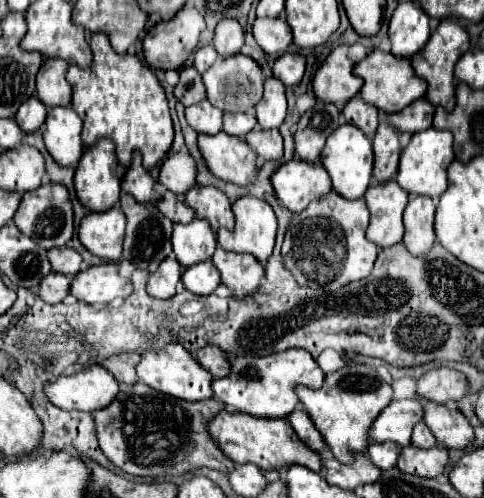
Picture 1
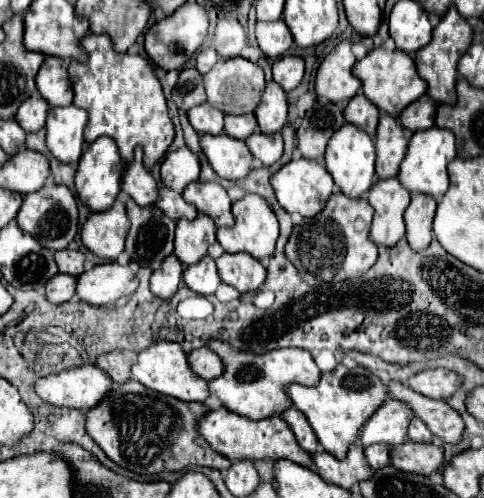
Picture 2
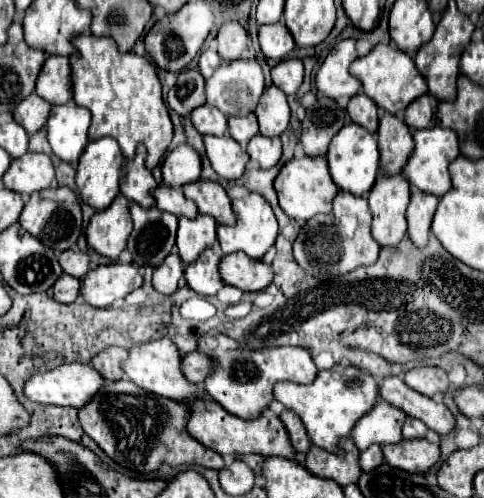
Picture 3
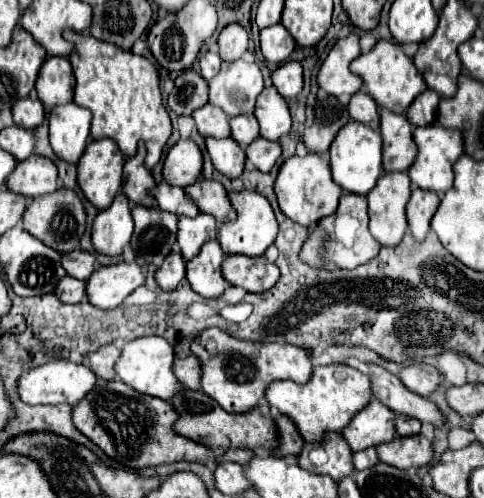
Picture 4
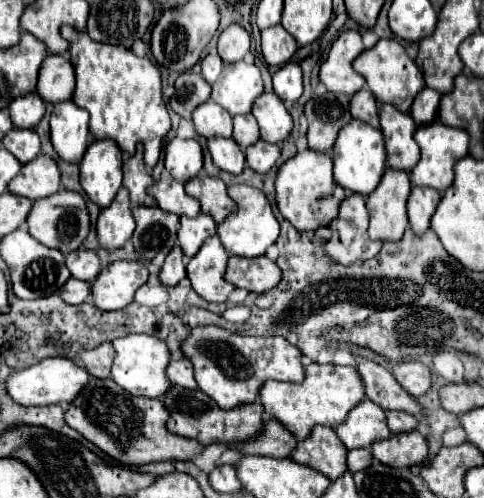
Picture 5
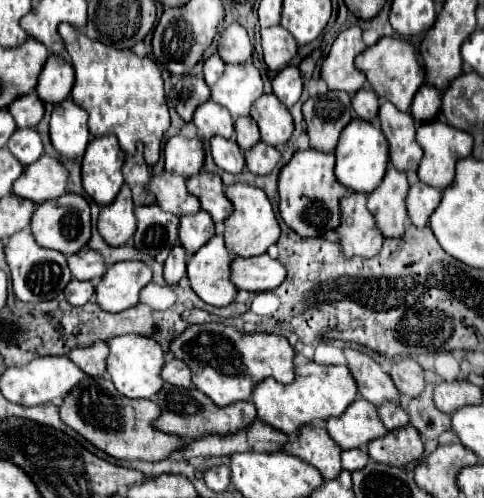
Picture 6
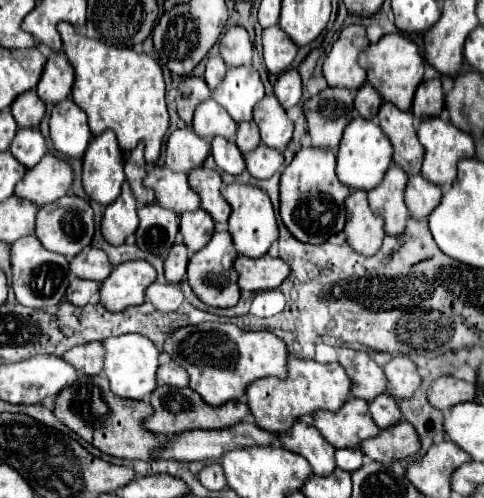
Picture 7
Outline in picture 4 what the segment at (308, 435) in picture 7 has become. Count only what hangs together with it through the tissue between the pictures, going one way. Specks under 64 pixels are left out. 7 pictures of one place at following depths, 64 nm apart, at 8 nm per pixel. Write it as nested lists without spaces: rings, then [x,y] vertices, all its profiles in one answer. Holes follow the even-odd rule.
[[[328,434],[316,452],[314,444],[306,444],[300,454],[300,466],[314,474],[326,474],[334,482],[354,474],[352,450],[342,434]]]

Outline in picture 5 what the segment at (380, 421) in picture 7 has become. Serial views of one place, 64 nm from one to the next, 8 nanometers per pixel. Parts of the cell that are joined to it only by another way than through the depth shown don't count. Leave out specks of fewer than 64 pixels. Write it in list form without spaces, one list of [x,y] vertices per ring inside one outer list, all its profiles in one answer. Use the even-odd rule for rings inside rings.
[[[386,412],[388,418],[388,426],[394,434],[402,434],[402,432],[412,432],[418,428],[418,418],[406,412]]]

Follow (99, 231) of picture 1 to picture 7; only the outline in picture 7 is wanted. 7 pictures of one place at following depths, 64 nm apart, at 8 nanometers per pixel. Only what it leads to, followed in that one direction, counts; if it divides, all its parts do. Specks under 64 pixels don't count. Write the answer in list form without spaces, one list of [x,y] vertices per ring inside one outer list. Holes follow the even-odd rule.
[[[124,182],[122,194],[110,206],[106,206],[100,230],[106,242],[120,246],[124,244],[126,236],[136,232],[136,228],[138,228],[136,200],[132,196],[132,190],[128,188],[128,182]]]

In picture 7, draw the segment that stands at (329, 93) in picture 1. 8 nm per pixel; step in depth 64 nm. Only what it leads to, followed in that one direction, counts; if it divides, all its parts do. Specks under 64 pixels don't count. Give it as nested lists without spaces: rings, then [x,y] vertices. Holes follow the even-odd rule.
[[[348,26],[340,32],[330,54],[324,60],[324,78],[328,86],[350,88],[356,92],[366,82],[366,72],[358,66],[358,54],[368,46],[364,26]]]

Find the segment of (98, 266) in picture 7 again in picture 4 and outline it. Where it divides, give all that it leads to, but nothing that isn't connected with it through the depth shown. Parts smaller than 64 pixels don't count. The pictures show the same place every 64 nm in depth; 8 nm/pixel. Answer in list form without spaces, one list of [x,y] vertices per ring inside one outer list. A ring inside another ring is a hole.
[[[72,250],[62,256],[62,266],[68,272],[68,276],[74,276],[78,280],[88,280],[88,276],[96,268],[96,260],[90,252],[84,250]]]

